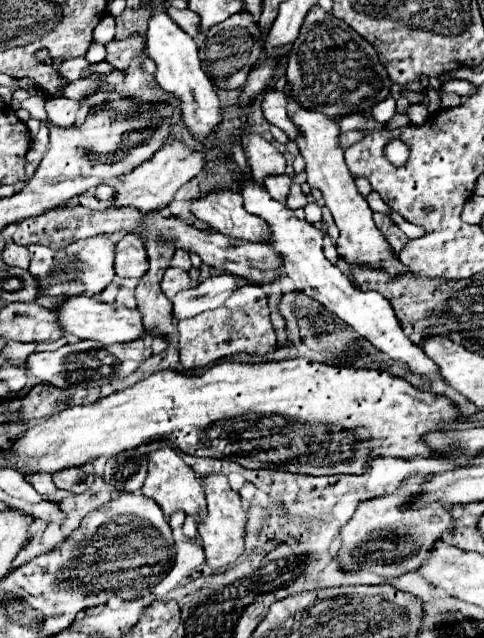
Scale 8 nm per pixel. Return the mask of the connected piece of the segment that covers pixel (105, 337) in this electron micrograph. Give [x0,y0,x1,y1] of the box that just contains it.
[57,296,147,346]

